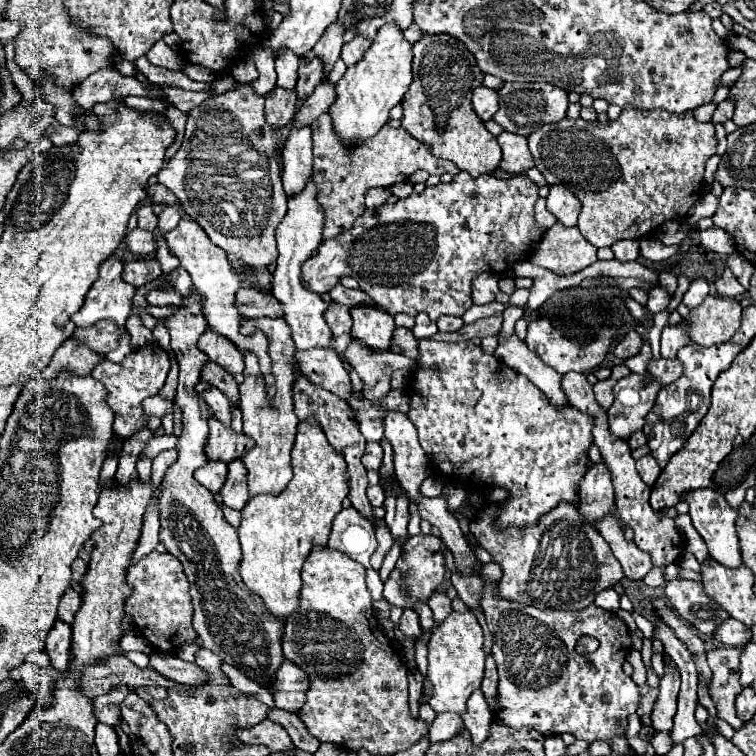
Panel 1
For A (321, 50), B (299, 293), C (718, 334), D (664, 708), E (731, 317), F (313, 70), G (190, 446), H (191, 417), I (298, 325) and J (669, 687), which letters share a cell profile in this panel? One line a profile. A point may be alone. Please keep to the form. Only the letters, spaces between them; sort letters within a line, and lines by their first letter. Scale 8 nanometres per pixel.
A
B I
C E
D J
F
G H

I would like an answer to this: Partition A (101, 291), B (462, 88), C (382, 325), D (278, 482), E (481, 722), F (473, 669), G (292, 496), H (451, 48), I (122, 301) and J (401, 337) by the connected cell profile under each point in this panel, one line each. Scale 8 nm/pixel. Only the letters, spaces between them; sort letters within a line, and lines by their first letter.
A I
B H
C
D
E
F
G
J

